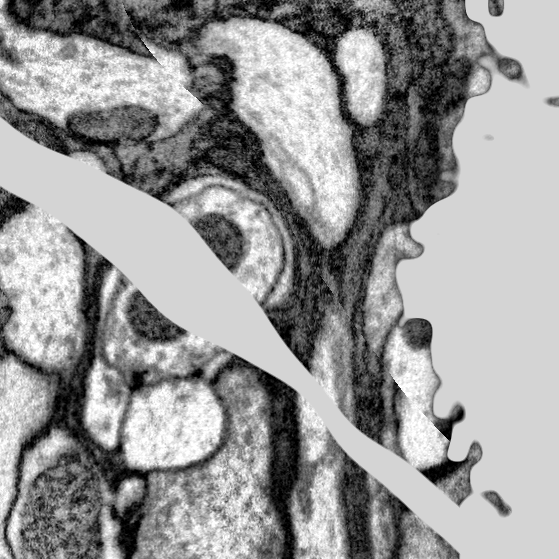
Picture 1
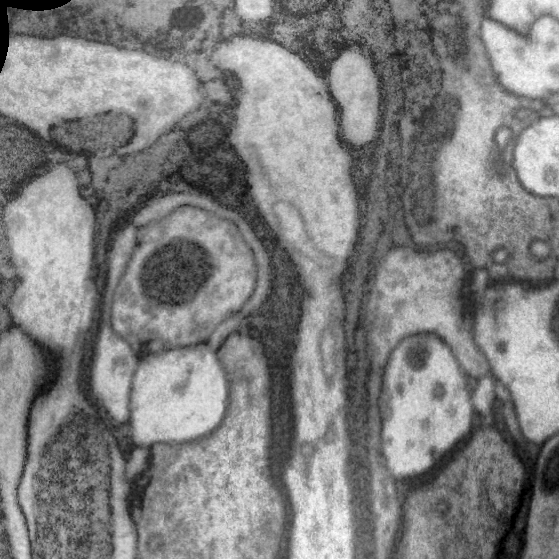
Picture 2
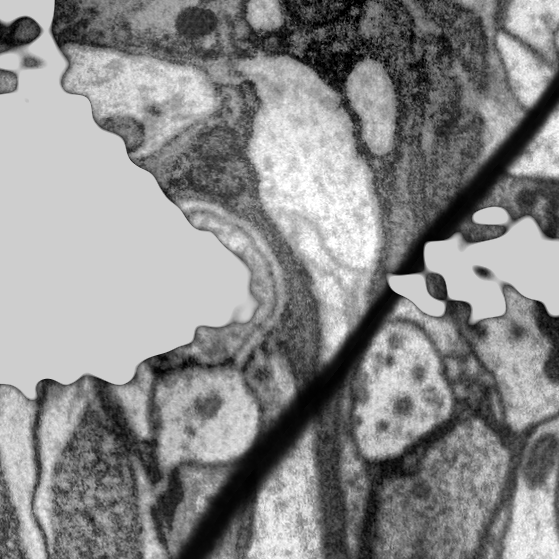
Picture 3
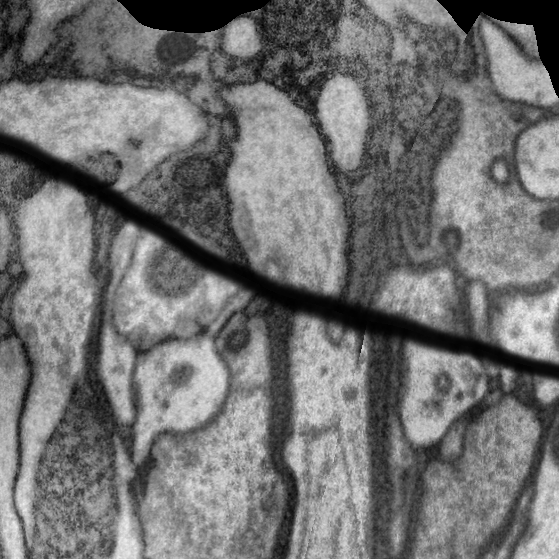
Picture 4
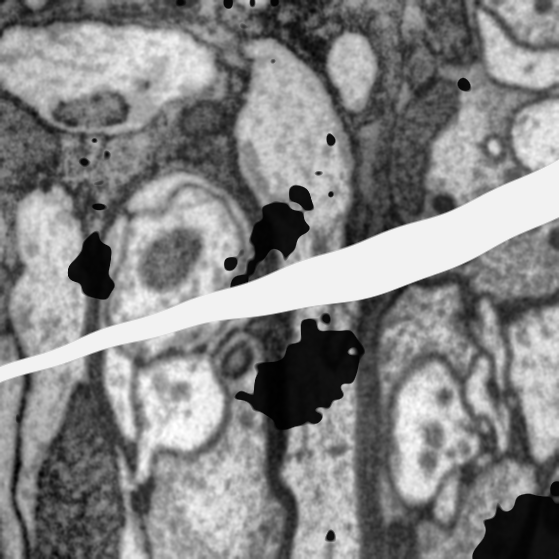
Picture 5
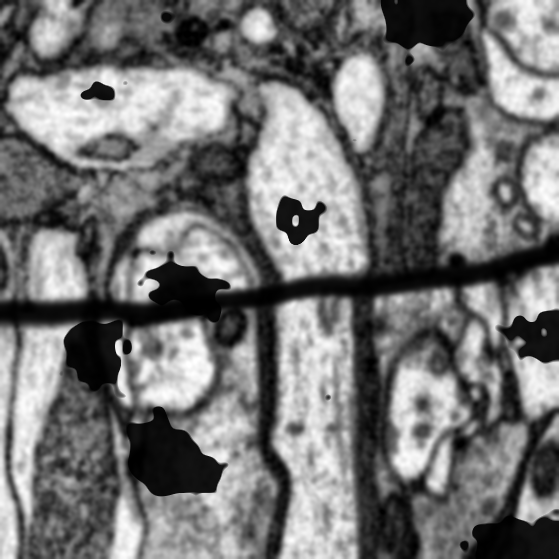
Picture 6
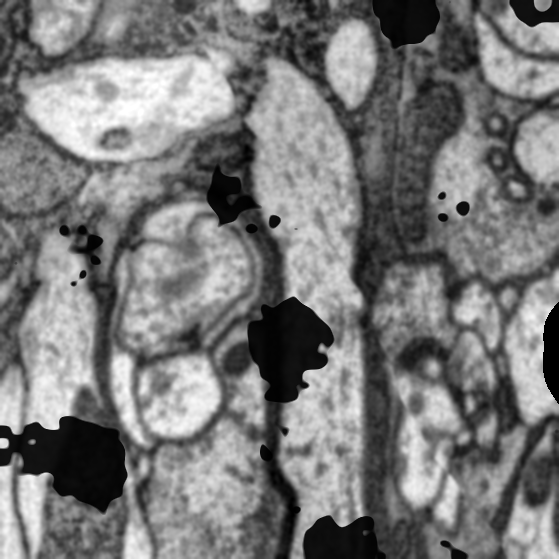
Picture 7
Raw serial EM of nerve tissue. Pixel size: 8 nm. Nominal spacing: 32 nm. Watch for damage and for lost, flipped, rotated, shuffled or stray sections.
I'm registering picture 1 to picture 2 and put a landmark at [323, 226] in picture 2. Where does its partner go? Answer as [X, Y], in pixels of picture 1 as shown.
[330, 196]

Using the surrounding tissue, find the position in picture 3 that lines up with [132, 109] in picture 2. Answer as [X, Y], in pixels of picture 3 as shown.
[140, 115]

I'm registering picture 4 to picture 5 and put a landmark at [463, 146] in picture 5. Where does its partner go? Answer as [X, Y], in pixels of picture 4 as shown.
[469, 172]

